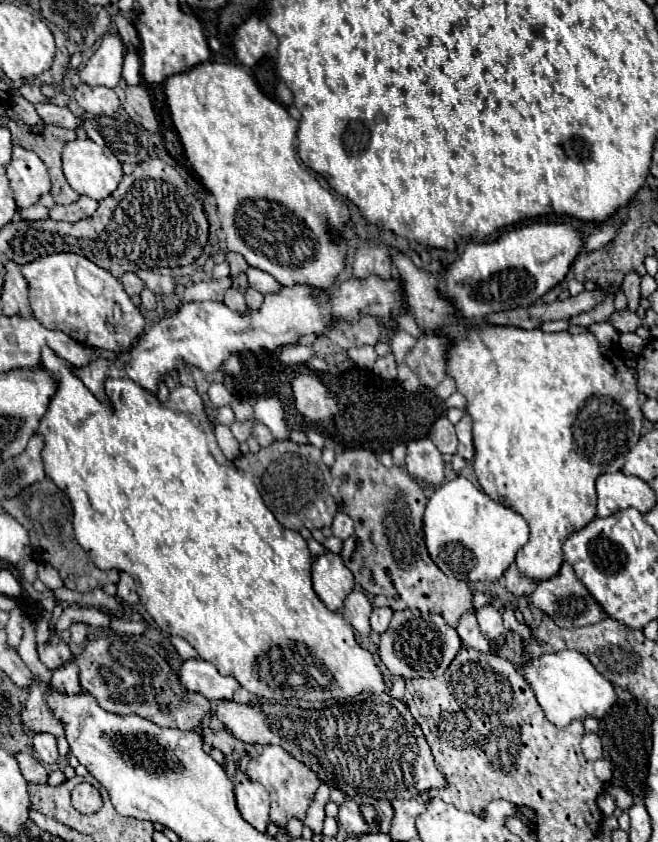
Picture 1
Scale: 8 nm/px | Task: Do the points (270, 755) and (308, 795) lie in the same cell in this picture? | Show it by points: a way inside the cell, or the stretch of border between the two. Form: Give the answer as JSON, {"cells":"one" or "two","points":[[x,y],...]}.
{"cells":"one","points":[[286,760]]}

